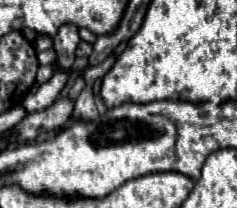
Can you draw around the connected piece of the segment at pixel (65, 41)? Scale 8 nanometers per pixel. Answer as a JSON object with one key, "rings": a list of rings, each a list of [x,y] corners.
{"rings":[[[67,23],[63,27],[59,27],[57,35],[55,35],[55,41],[53,41],[53,47],[59,55],[59,63],[61,67],[73,67],[75,63],[75,49],[79,45],[79,33],[77,33],[77,27]]]}

